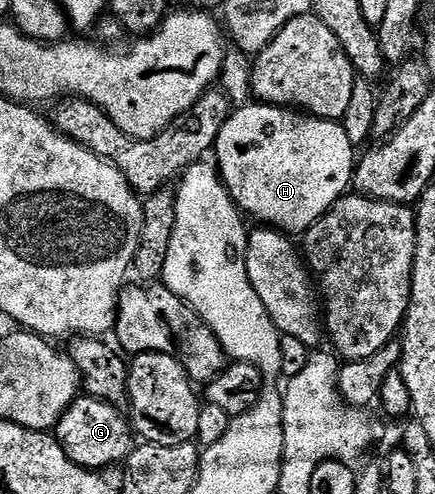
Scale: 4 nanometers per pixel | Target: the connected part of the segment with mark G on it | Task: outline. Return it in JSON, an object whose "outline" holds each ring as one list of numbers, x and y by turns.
{"outline":[[79,394,70,403,68,410,64,410,56,425,56,439,64,454,72,458,72,462,76,462,81,468,91,470,106,470,102,468,110,468,113,464,121,465,136,447,136,433,127,413,117,404,110,404,107,400,101,400,89,394]]}

